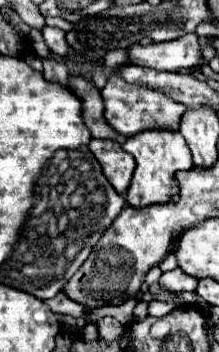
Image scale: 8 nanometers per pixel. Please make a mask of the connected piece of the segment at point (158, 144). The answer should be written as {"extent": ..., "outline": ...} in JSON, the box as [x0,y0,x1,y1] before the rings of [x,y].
{"extent":[121,129,193,207],"outline":[[[145,129],[125,139],[121,145],[127,153],[131,153],[137,161],[131,185],[127,189],[127,203],[131,207],[147,207],[153,203],[165,203],[169,199],[177,197],[177,183],[173,179],[175,171],[179,169],[191,169],[193,159],[191,151],[185,145],[185,139],[179,131],[169,129]]]}

